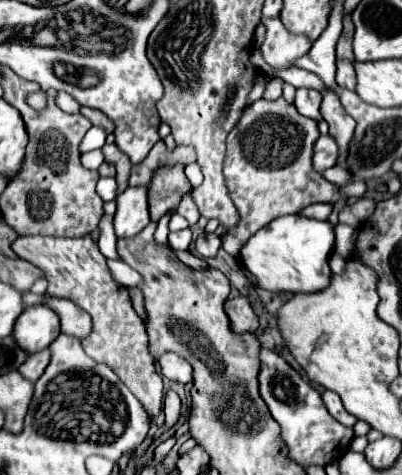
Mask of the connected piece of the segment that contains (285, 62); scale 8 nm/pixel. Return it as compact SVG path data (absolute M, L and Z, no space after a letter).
M263 19L265 23L265 41L259 45L259 51L265 63L273 69L287 69L295 59L303 57L311 49L311 41L301 35L301 41L285 29L279 19Z

